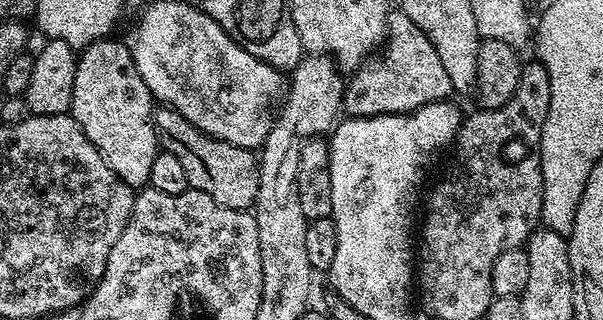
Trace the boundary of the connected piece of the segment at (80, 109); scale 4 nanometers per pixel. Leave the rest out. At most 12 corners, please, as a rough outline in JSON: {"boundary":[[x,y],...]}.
{"boundary":[[132,47],[78,55],[69,113],[107,167],[143,188],[161,149]]}

